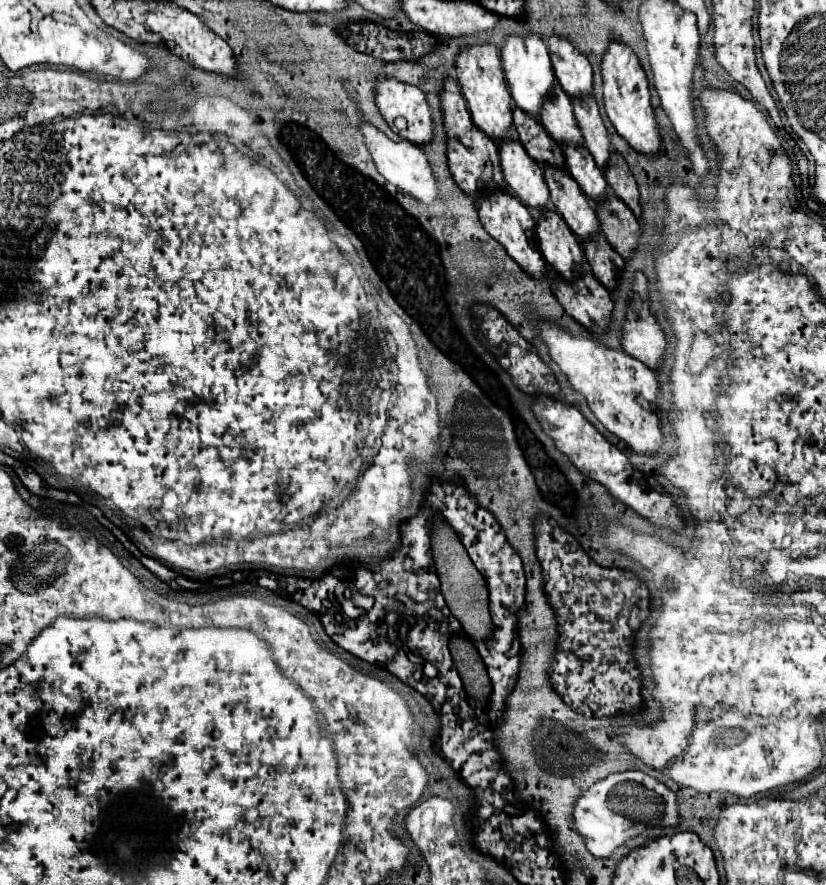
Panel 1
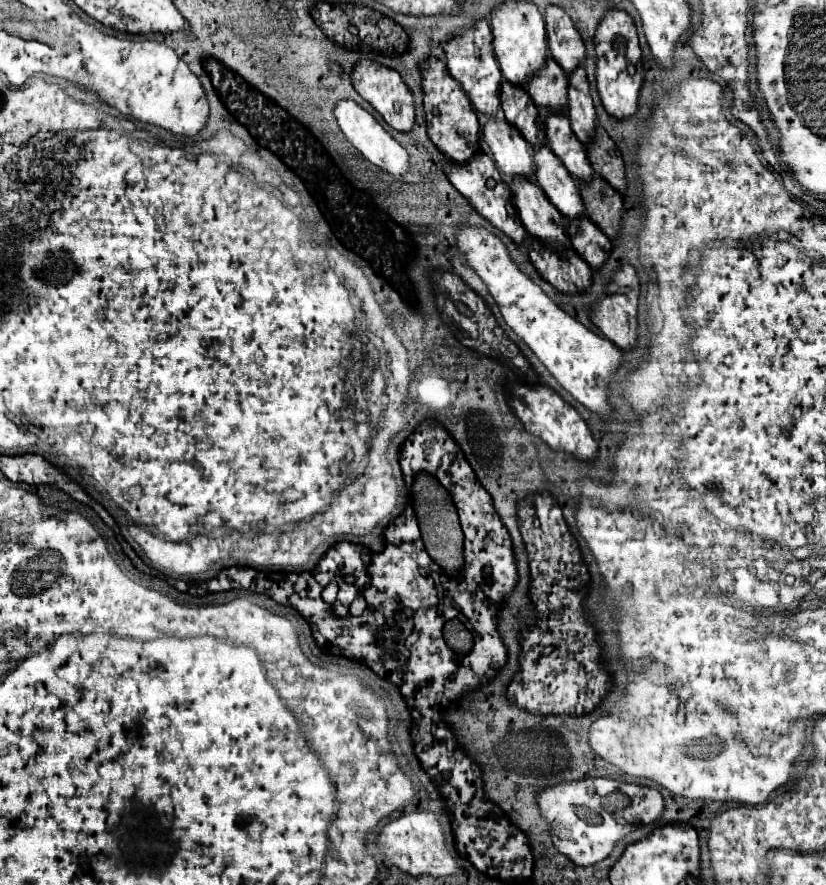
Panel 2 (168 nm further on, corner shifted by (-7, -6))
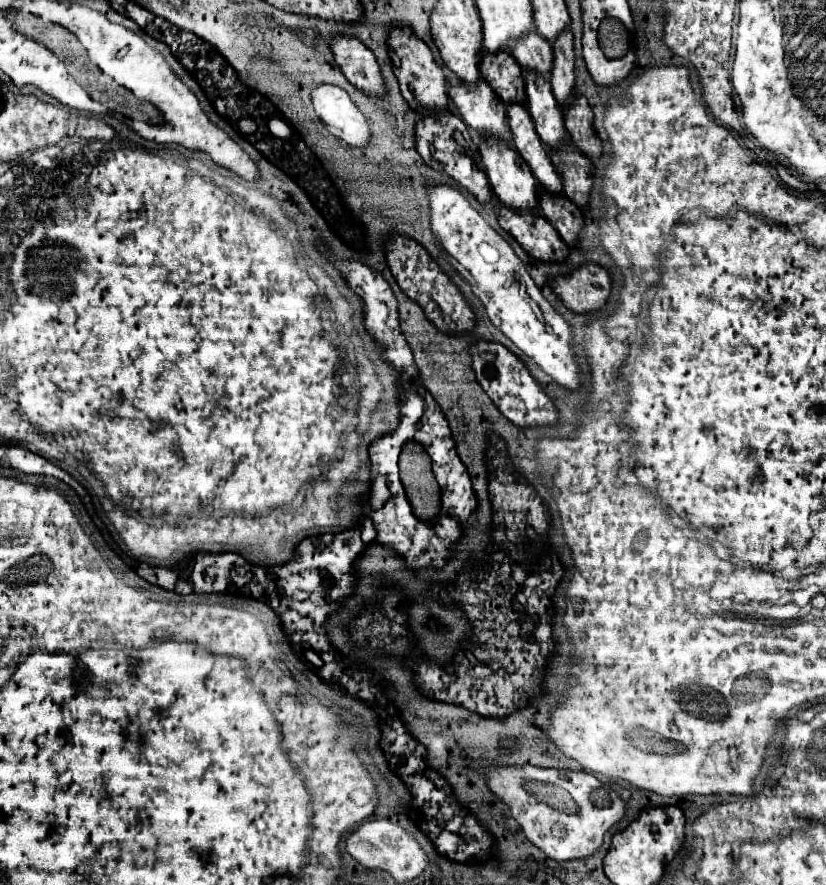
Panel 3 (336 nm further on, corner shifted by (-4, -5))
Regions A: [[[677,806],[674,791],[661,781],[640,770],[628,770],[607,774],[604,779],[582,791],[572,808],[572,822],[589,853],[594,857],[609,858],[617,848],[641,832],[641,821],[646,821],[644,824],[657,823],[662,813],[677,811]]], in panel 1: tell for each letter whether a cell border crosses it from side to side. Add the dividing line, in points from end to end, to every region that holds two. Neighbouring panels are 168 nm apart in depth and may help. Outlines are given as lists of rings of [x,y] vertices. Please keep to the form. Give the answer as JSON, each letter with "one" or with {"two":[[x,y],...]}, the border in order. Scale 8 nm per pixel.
{"A":"one"}

